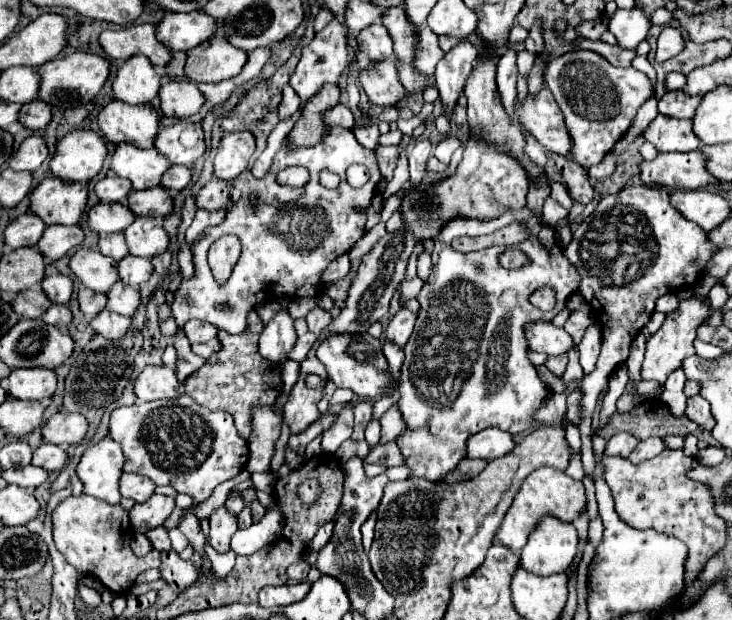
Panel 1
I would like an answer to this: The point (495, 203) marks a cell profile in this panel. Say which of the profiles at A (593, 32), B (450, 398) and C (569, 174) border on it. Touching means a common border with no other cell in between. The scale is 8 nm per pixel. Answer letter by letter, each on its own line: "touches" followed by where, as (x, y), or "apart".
A: apart
B: touches (476, 219)
C: apart

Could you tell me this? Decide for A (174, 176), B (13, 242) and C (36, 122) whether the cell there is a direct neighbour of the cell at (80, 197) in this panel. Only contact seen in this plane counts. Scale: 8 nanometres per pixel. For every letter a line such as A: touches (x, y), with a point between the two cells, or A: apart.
A: apart
B: touches (37, 216)
C: apart

